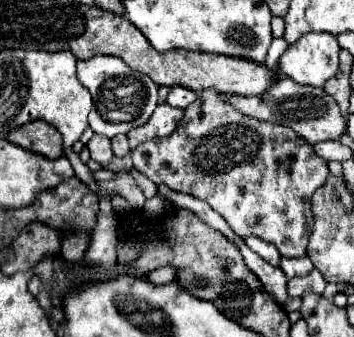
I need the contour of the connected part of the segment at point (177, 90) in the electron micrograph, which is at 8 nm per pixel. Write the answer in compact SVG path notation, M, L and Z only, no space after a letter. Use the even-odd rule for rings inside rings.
M175 85L175 87L171 87L171 91L169 91L167 103L169 103L171 107L181 107L181 109L185 109L189 103L193 103L195 95L197 95L195 91L191 91L191 89L187 89L187 87Z

